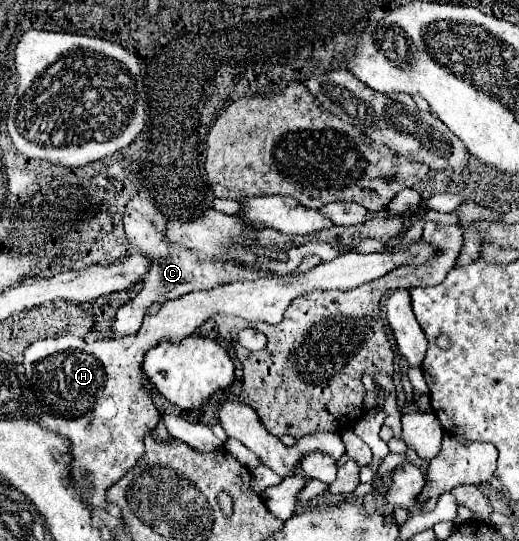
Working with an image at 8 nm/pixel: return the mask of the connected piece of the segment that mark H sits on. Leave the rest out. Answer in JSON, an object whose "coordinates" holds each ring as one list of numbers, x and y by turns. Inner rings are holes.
{"coordinates":[[419,239,417,243,411,243,411,245,397,245,389,251,383,251,383,253,367,253,367,255,343,253,333,261,317,265,309,273,301,273,295,277,263,277,257,281,239,281,239,283,221,285,221,287,215,287,209,291,187,293,179,299,163,303,155,315,147,315,141,329,129,337,101,339,101,341,93,341,93,343,87,343,85,339,75,337,75,335,39,339,27,347,23,363,25,363,25,377,29,379,31,389,37,395,39,405,45,411,45,415,41,417,41,425,45,429,57,429,57,433,71,439,73,459,75,459,71,465,73,481,77,485,81,485,81,481,87,475,93,479,93,493,89,495,89,503,93,503,97,497,105,499,105,491,113,483,117,483,127,471,131,471,133,465,137,463,137,459,145,453,145,447,143,447,145,431,149,433,151,429,155,429,161,419,159,411,151,403,149,391,145,389,145,375,141,373,141,363,143,363,145,353,149,349,153,349,157,343,161,343,161,341,179,343,183,337,193,335,207,319,211,319,217,313,241,317,247,321,279,323,283,319,283,313,289,307,289,303,303,293,309,293,313,289,353,289,353,287,359,287,367,281,379,279,385,273,389,273,401,265,425,265,425,261,429,261,429,257,433,257,433,245,429,245,423,239]]}

